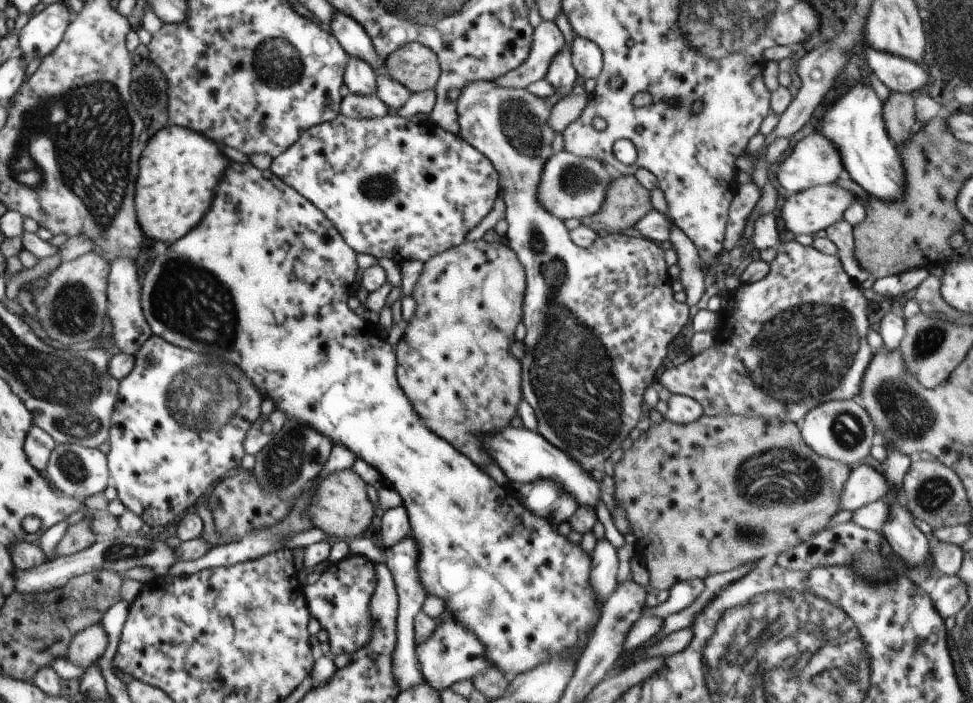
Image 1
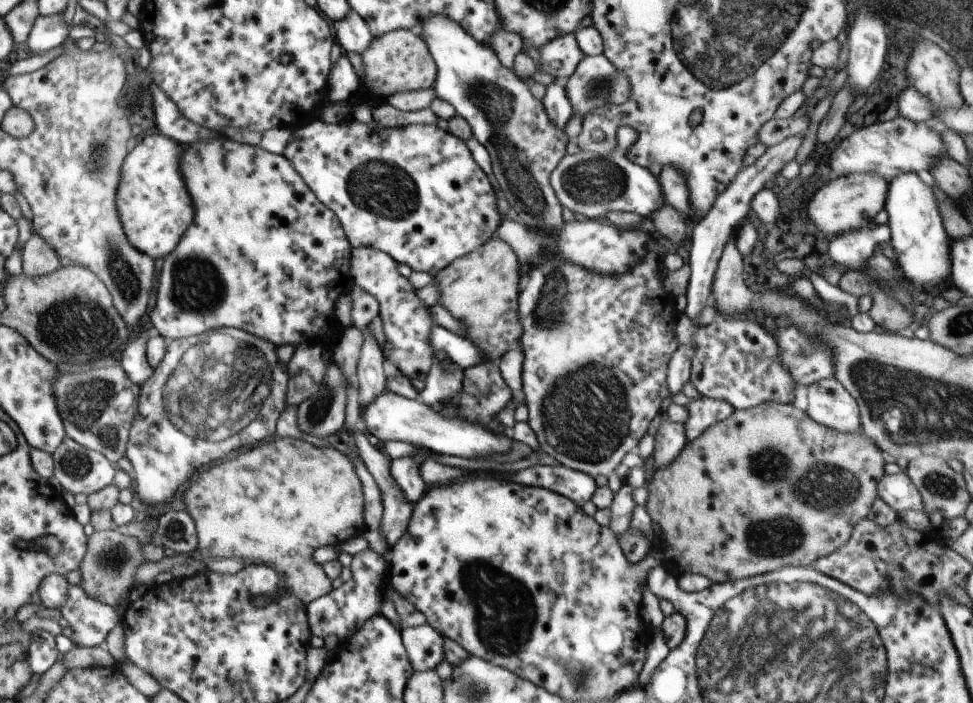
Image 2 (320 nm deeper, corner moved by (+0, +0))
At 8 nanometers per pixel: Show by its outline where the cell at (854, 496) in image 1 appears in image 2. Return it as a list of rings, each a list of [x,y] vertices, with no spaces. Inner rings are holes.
[[[906,472],[885,474],[878,485],[879,497],[896,512],[907,510],[924,512],[923,498]]]

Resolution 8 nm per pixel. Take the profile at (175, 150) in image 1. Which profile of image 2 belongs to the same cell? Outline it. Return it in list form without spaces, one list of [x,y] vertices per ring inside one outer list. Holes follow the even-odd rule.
[[[157,132],[138,142],[138,146],[128,154],[128,162],[123,162],[123,181],[120,185],[120,218],[124,218],[124,234],[136,250],[147,254],[149,257],[162,260],[167,254],[172,253],[178,246],[186,228],[194,222],[194,208],[192,200],[186,192],[184,180],[180,176],[180,159],[182,147],[175,139],[168,138]]]

